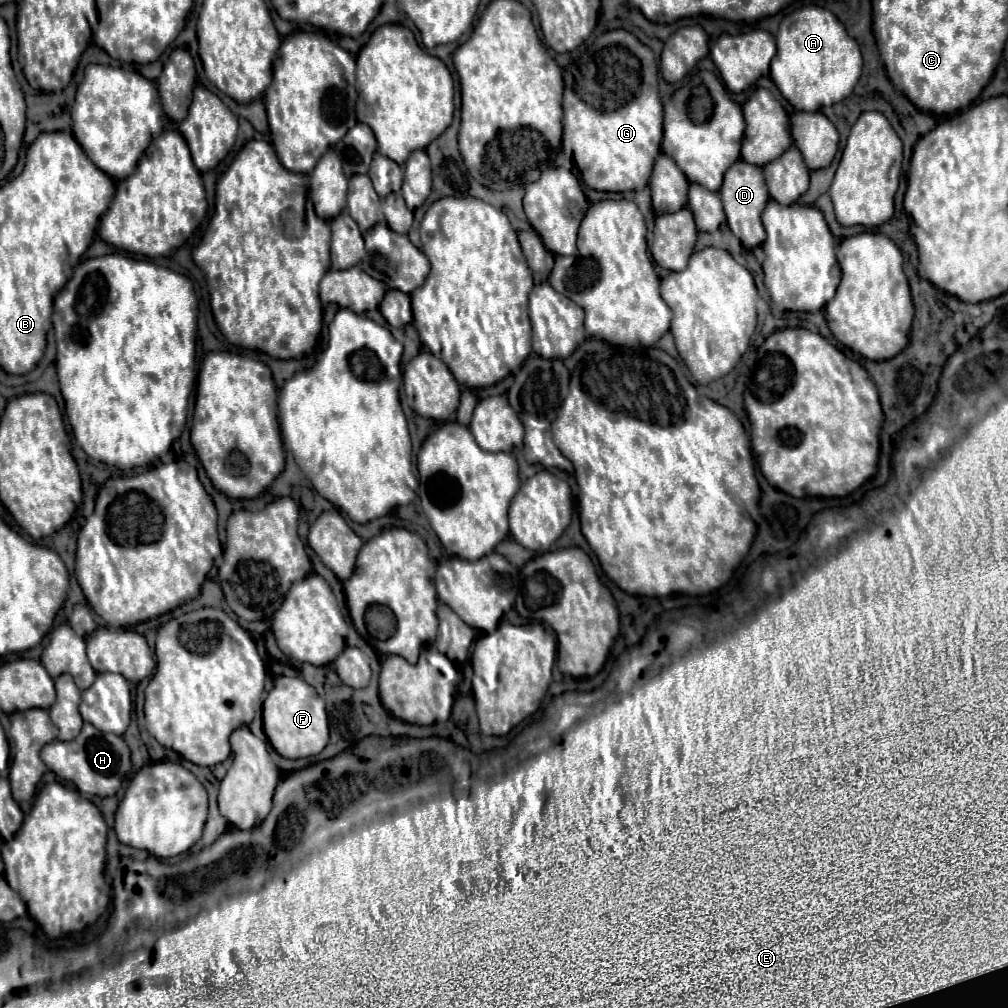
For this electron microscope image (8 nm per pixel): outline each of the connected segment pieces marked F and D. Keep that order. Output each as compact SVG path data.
M278 676L264 700L264 732L274 750L284 758L308 758L320 754L328 744L328 716L324 700L302 678Z
M738 160L728 168L724 174L724 184L720 188L720 198L724 204L724 212L728 218L728 226L732 234L746 246L746 248L756 248L766 240L764 226L760 222L760 214L768 202L768 188L764 184L764 174L762 168L756 168L744 160Z

